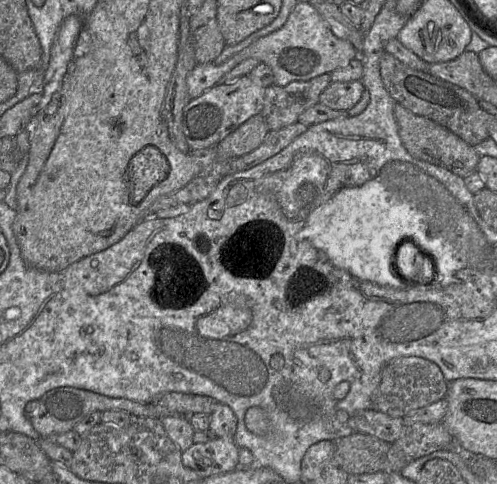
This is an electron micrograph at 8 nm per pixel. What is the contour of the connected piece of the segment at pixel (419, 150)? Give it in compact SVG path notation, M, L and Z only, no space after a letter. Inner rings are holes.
M397 102L394 107L394 115L402 144L411 156L445 168L462 178L476 171L479 155L472 146L456 134L426 117L412 113Z

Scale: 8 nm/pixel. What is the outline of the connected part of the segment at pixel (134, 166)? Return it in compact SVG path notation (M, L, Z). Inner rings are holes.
M151 145L145 146L133 157L129 167L133 195L143 198L155 184L165 179L169 172L166 157L157 147Z

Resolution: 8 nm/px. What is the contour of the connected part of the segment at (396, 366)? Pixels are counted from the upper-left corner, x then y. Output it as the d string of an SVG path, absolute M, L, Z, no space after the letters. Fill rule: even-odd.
M398 357L392 359L383 369L373 399L373 409L392 417L402 418L413 410L443 399L447 386L448 383L435 363L421 357Z

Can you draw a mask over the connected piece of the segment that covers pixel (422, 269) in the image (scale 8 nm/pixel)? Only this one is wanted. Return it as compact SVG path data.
M405 243L395 249L393 268L407 282L413 284L428 284L431 282L432 265L428 259L430 254L421 251L411 243Z

